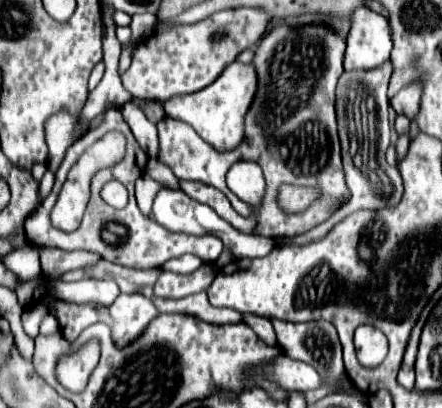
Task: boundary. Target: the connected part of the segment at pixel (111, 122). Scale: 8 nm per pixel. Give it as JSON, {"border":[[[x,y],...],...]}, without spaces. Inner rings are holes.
{"border":[[[109,109],[105,113],[105,119],[99,127],[87,131],[83,137],[77,139],[77,143],[73,143],[61,163],[61,167],[57,169],[55,173],[55,185],[53,185],[53,191],[49,193],[49,197],[39,205],[37,211],[33,211],[33,215],[29,215],[29,219],[25,219],[25,235],[27,239],[37,245],[37,247],[59,247],[63,251],[75,251],[75,249],[83,249],[83,251],[91,251],[91,253],[97,253],[101,255],[103,259],[111,261],[111,263],[117,263],[117,265],[125,265],[125,267],[135,267],[135,269],[151,269],[151,267],[163,267],[165,261],[169,259],[175,259],[175,257],[181,257],[185,253],[191,253],[191,255],[185,255],[185,273],[193,273],[195,269],[199,269],[205,263],[213,263],[221,251],[223,251],[223,243],[221,239],[217,239],[217,235],[185,235],[185,233],[173,233],[173,231],[167,231],[165,227],[161,227],[155,219],[151,217],[145,217],[137,203],[135,203],[135,197],[133,197],[133,185],[135,185],[135,179],[143,173],[145,169],[145,155],[143,151],[139,151],[139,143],[133,139],[131,135],[131,129],[129,125],[125,125],[123,121],[123,115],[117,113],[117,109]],[[107,131],[121,131],[127,139],[127,151],[125,151],[125,157],[115,163],[111,169],[101,169],[99,173],[95,173],[93,177],[93,183],[91,183],[91,199],[89,199],[89,205],[87,205],[87,211],[85,211],[85,217],[79,225],[79,229],[75,229],[73,233],[65,233],[57,227],[51,225],[49,221],[49,213],[57,201],[57,195],[59,195],[59,185],[63,185],[65,177],[67,177],[67,171],[75,165],[75,161],[83,155],[83,151],[87,147],[91,147],[97,139],[101,139]],[[107,179],[117,179],[121,181],[127,191],[129,191],[129,203],[125,209],[113,209],[109,207],[101,197],[99,197],[99,189],[107,183]]]}

